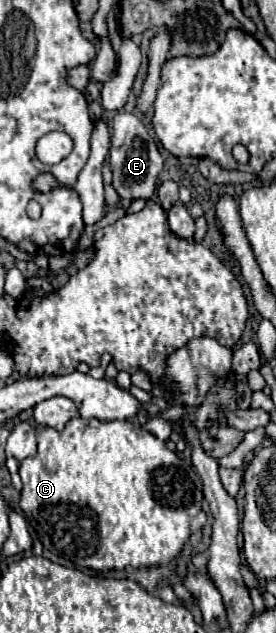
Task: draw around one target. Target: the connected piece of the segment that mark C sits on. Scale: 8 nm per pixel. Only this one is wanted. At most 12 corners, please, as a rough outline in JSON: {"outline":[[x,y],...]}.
{"outline":[[135,421],[43,427],[20,508],[75,567],[167,565],[199,479]]}

